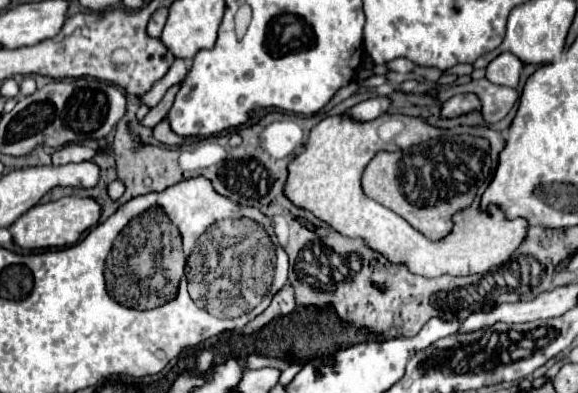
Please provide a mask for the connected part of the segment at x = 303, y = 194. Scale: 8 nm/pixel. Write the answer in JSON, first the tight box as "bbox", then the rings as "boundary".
{"bbox":[284,115,526,277],"boundary":[[[346,115],[322,119],[310,131],[304,151],[290,161],[284,195],[296,207],[314,213],[320,221],[328,223],[340,235],[364,239],[372,251],[382,253],[394,265],[406,265],[410,273],[420,277],[466,277],[474,273],[488,273],[492,267],[508,261],[526,237],[524,219],[508,221],[498,209],[492,207],[488,215],[478,209],[480,199],[474,199],[472,205],[454,213],[454,227],[446,237],[430,241],[422,233],[418,233],[410,223],[406,223],[400,215],[382,207],[380,203],[372,201],[362,193],[360,177],[370,159],[378,151],[396,151],[396,145],[400,145],[400,141],[396,139],[392,143],[386,143],[378,137],[380,123],[390,117],[394,115],[382,115],[376,121],[368,123],[348,121]]]}

